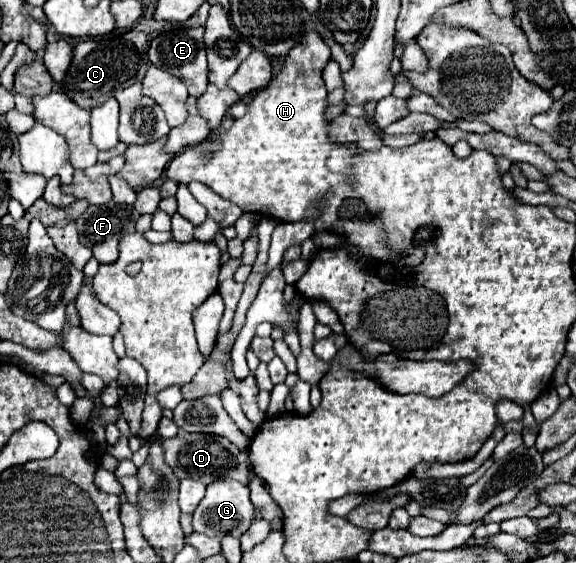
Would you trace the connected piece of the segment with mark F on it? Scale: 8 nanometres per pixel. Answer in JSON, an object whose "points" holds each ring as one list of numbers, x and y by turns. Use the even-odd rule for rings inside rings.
{"points":[[103,204,89,206,81,218,77,218,79,240,91,248,93,256,101,264,111,264,119,256,119,240,123,232,135,232,139,212,127,204]]}

